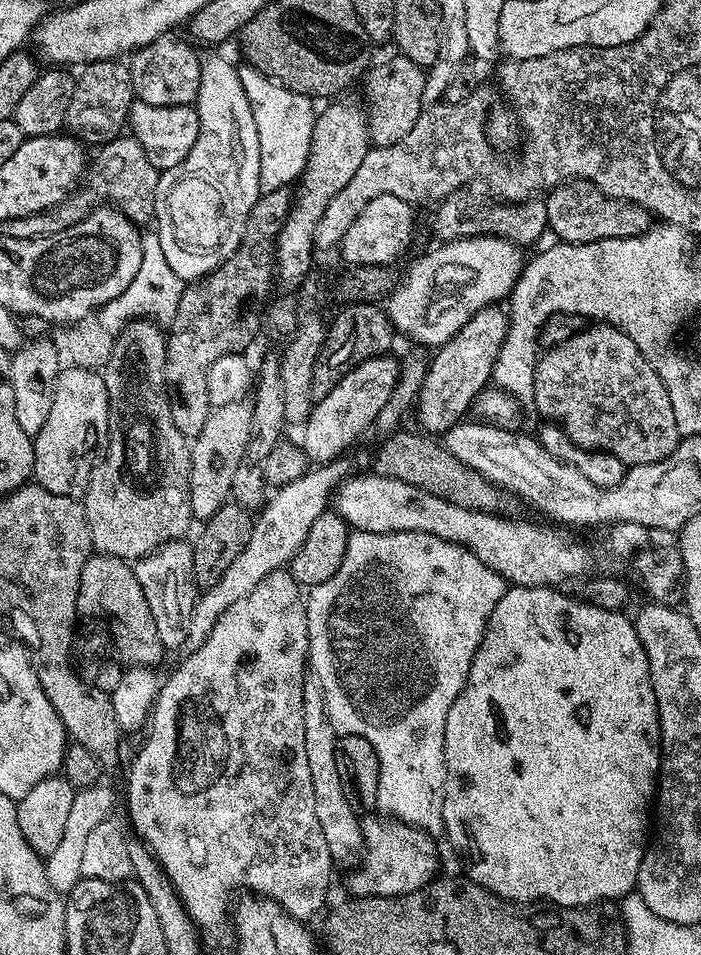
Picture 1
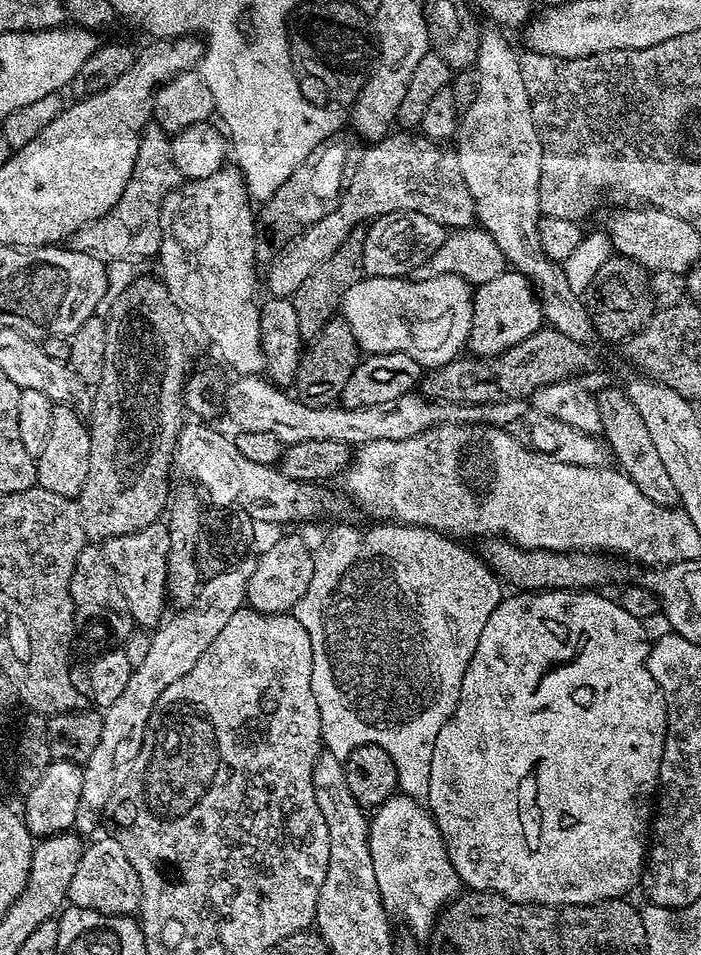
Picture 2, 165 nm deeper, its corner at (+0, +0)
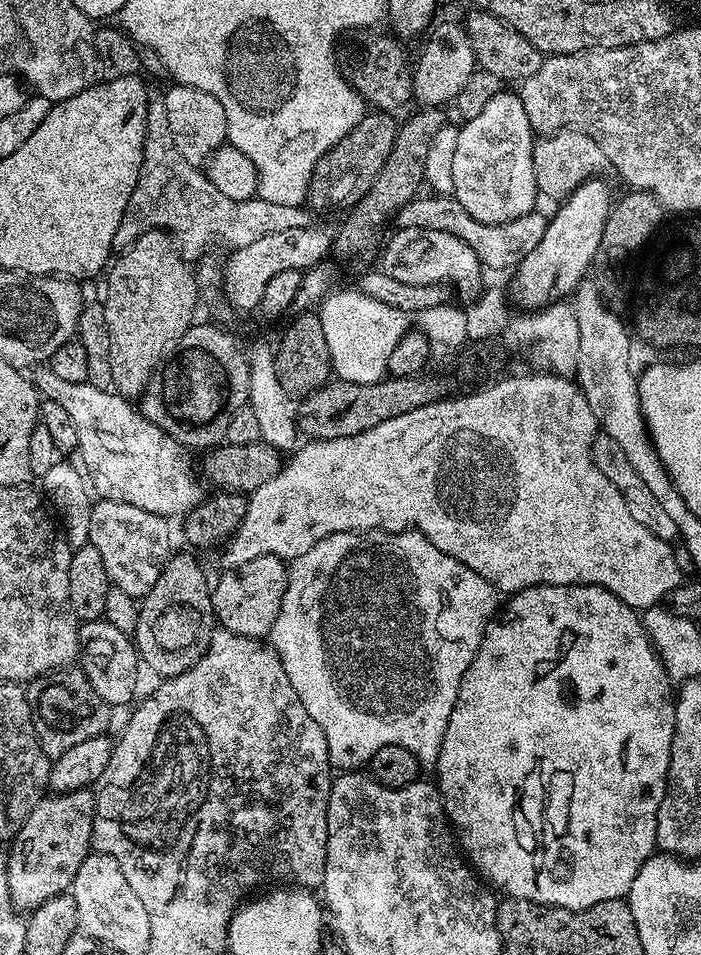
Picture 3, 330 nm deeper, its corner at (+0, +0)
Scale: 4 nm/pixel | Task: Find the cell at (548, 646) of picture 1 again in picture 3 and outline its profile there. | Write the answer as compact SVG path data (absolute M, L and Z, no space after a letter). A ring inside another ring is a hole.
M539 584L515 593L508 605L488 623L478 654L460 683L458 698L446 722L446 734L434 769L444 799L444 813L469 865L493 889L513 900L529 900L581 912L598 902L624 900L638 870L657 851L656 815L666 794L670 750L674 742L676 701L674 684L646 634L637 609L626 606L610 590L596 584Z

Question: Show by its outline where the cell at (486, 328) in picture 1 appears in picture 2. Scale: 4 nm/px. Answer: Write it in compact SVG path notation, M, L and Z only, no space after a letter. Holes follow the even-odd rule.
M506 270L473 291L467 351L474 356L497 356L510 346L518 346L518 342L530 338L530 334L537 332L544 323L540 298L532 281L518 271Z

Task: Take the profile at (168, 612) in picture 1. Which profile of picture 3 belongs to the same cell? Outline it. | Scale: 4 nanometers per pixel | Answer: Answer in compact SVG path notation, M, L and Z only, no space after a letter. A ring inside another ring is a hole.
M97 499L93 503L88 543L98 550L102 566L106 566L106 574L114 587L137 598L143 598L152 589L173 551L168 524L165 517L150 514L150 510L138 510L138 506L126 502Z

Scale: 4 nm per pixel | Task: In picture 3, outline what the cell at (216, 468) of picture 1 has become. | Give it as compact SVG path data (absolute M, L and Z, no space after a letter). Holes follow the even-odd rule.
M177 551L169 555L162 574L158 574L158 582L139 601L140 613L138 614L138 626L134 633L136 651L145 669L157 672L160 678L178 676L190 670L203 656L210 646L213 632L217 631L216 616L212 613L212 584L204 573L199 562L191 556L193 553Z

